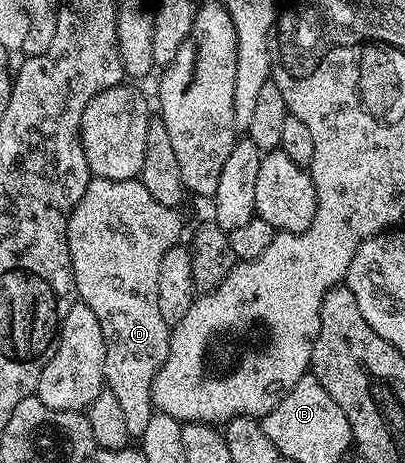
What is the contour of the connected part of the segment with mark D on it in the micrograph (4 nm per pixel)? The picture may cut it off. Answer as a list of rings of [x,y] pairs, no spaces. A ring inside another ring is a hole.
[[[93,177],[67,222],[73,291],[78,302],[89,305],[89,309],[97,313],[97,321],[101,321],[101,333],[105,337],[103,381],[106,390],[117,397],[132,437],[145,433],[149,417],[156,412],[153,381],[161,365],[165,365],[165,357],[169,357],[171,327],[161,317],[161,309],[157,309],[157,272],[161,270],[161,257],[180,242],[183,219],[179,213],[174,207],[153,201],[149,189],[138,179],[109,181]]]

